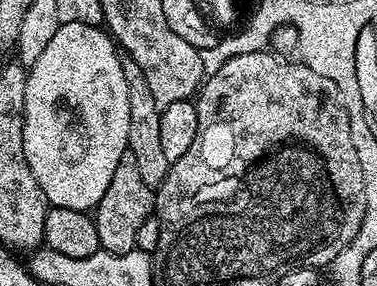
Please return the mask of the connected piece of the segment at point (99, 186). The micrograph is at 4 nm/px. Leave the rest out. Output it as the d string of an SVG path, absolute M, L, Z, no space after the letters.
M63 23L56 29L56 37L52 37L44 53L40 53L36 65L26 71L24 157L50 207L93 212L108 190L108 185L112 185L116 165L127 158L130 145L128 81L124 77L122 60L115 40L102 27Z

